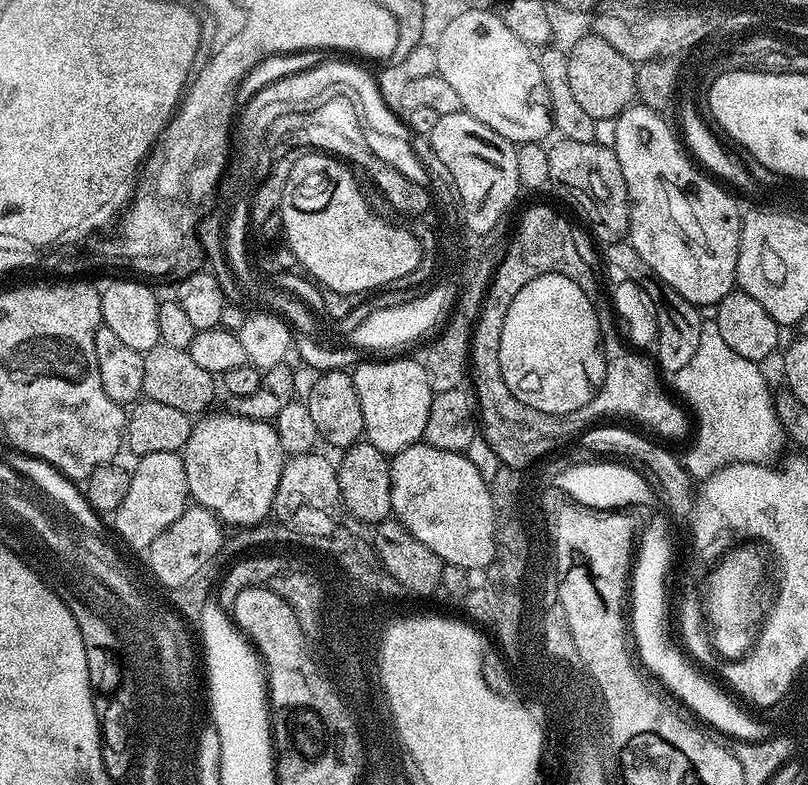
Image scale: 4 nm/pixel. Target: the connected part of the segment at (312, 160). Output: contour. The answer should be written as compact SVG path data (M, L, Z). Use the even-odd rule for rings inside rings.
M315 150L297 156L300 157L292 160L292 169L284 180L278 221L284 227L282 236L287 251L296 255L297 262L305 268L303 271L321 289L329 288L332 294L371 294L375 288L387 289L397 283L395 280L417 271L421 262L421 241L416 241L406 229L383 220L368 205L368 200L356 181L357 173L347 163Z

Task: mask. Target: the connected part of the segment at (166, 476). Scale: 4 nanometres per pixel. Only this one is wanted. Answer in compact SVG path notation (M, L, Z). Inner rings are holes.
M164 452L162 462L154 462L158 454L146 454L135 461L136 468L131 469L130 491L122 501L122 506L111 517L110 524L116 532L132 548L147 550L189 507L190 497L186 482L186 466L180 452Z

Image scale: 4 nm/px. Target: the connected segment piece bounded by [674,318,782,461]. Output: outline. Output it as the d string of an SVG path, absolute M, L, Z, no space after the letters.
M708 318L698 337L694 358L674 374L674 380L680 398L689 395L698 402L703 420L702 440L726 440L726 452L738 452L738 456L760 456L767 461L772 458L768 450L774 434L782 434L782 429L772 405L773 389L768 389L768 380L760 368L763 367L757 361L737 354L723 340L715 319Z

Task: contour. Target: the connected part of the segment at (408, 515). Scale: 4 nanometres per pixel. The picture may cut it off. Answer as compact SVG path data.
M423 442L411 444L406 450L395 453L390 463L392 516L400 521L407 532L414 534L414 538L418 538L422 546L430 546L430 550L434 550L434 554L438 554L438 558L445 564L462 566L469 570L486 569L495 558L492 554L492 536L497 531L498 516L492 505L489 483L483 480L473 463L464 454L438 450Z

